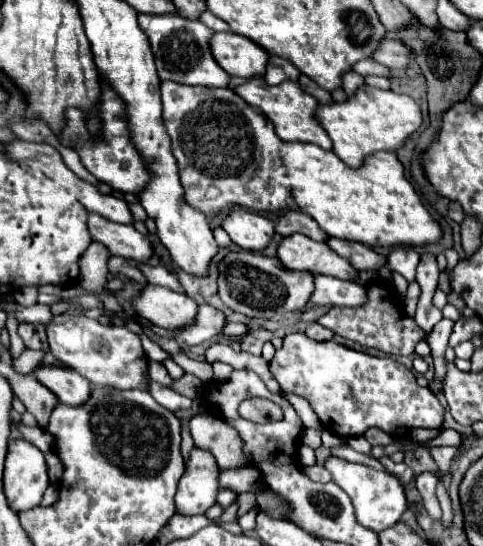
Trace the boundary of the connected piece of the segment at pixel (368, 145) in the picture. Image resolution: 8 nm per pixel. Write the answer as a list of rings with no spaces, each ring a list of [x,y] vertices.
[[[369,85],[359,89],[355,97],[345,103],[319,105],[319,119],[333,141],[333,153],[355,169],[377,151],[397,151],[403,147],[407,137],[413,135],[423,123],[421,109],[409,95],[399,95]]]

